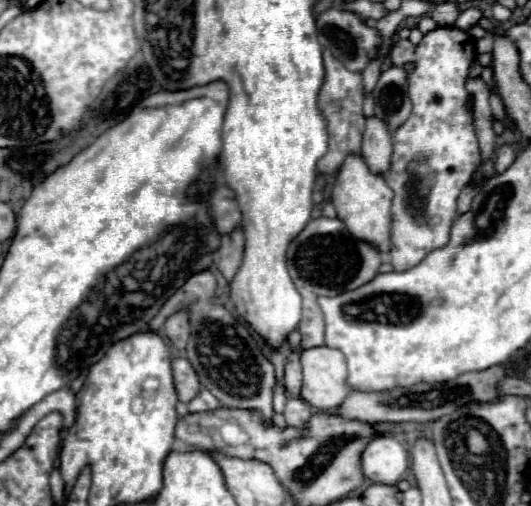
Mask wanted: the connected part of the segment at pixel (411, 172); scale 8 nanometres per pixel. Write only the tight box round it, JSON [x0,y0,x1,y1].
[386,26,480,270]

